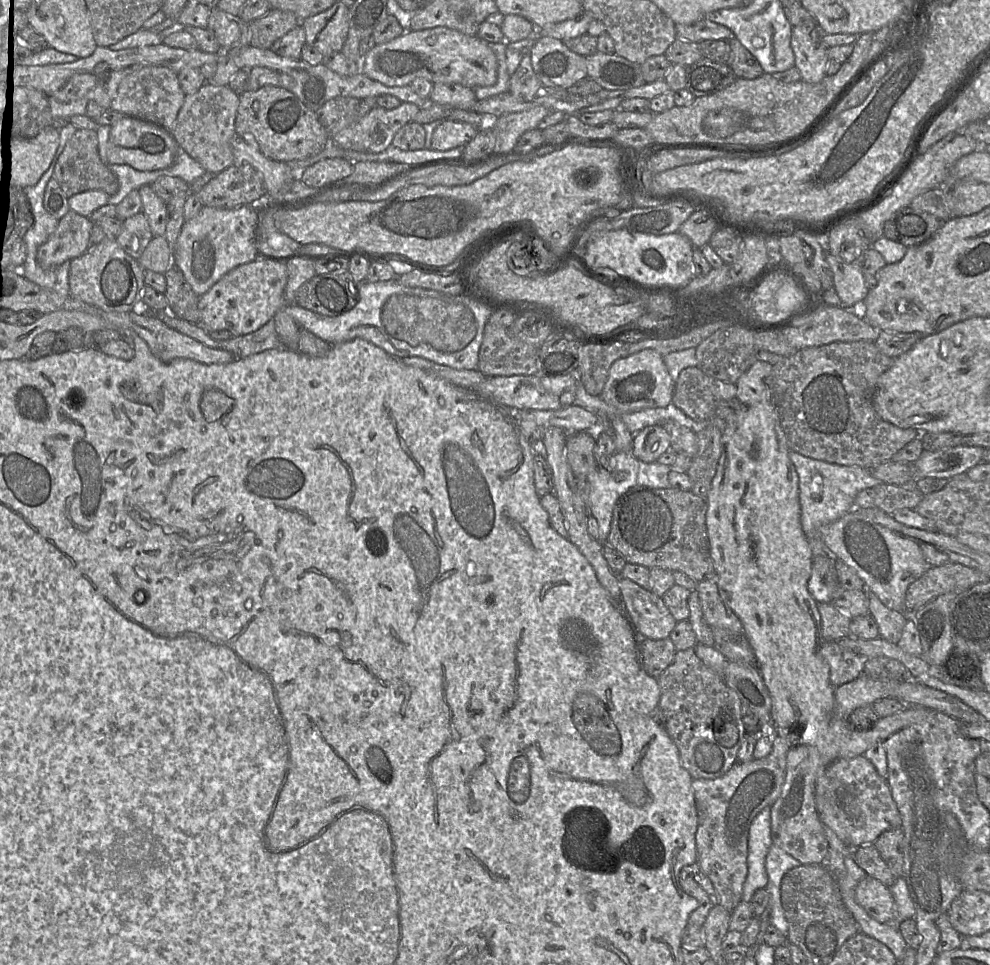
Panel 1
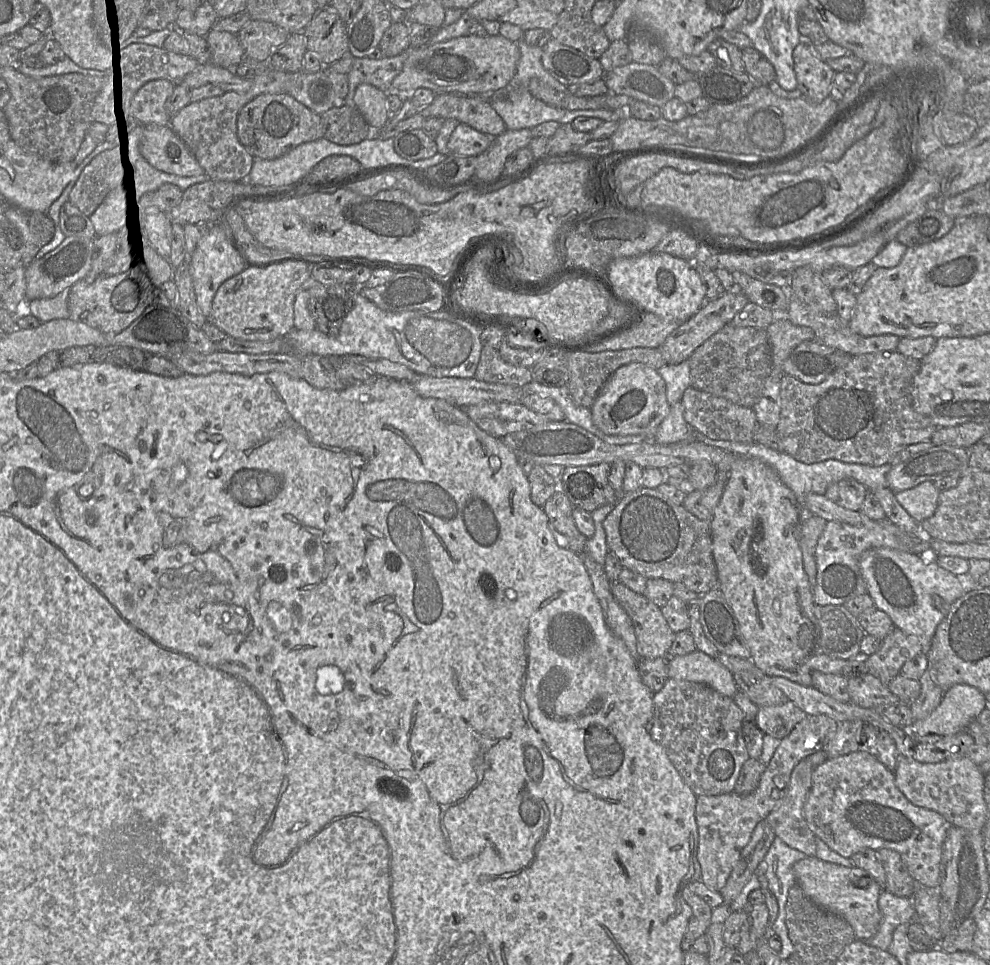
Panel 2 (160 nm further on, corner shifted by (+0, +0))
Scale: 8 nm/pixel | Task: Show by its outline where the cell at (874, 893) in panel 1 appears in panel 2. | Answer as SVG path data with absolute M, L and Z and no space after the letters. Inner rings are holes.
M815 856L796 862L793 874L804 893L818 906L844 918L852 927L855 938L868 940L882 921L878 899L883 887L866 870L857 867L845 867L823 861Z

